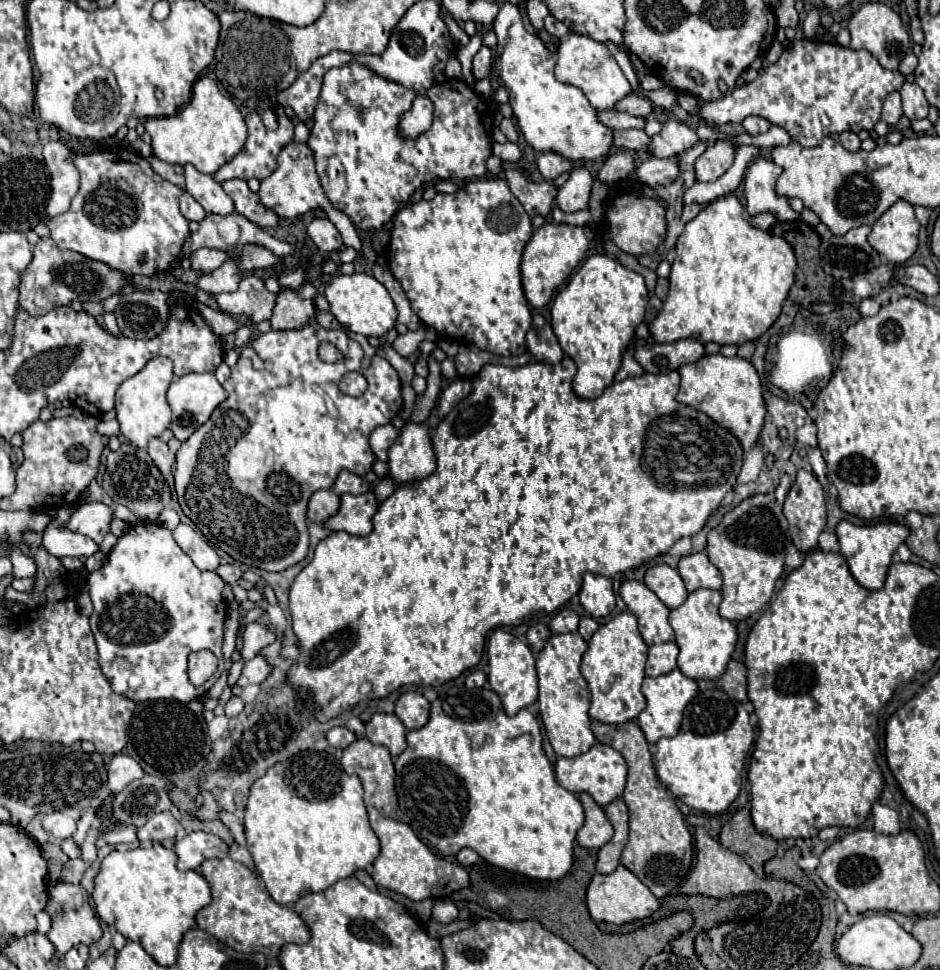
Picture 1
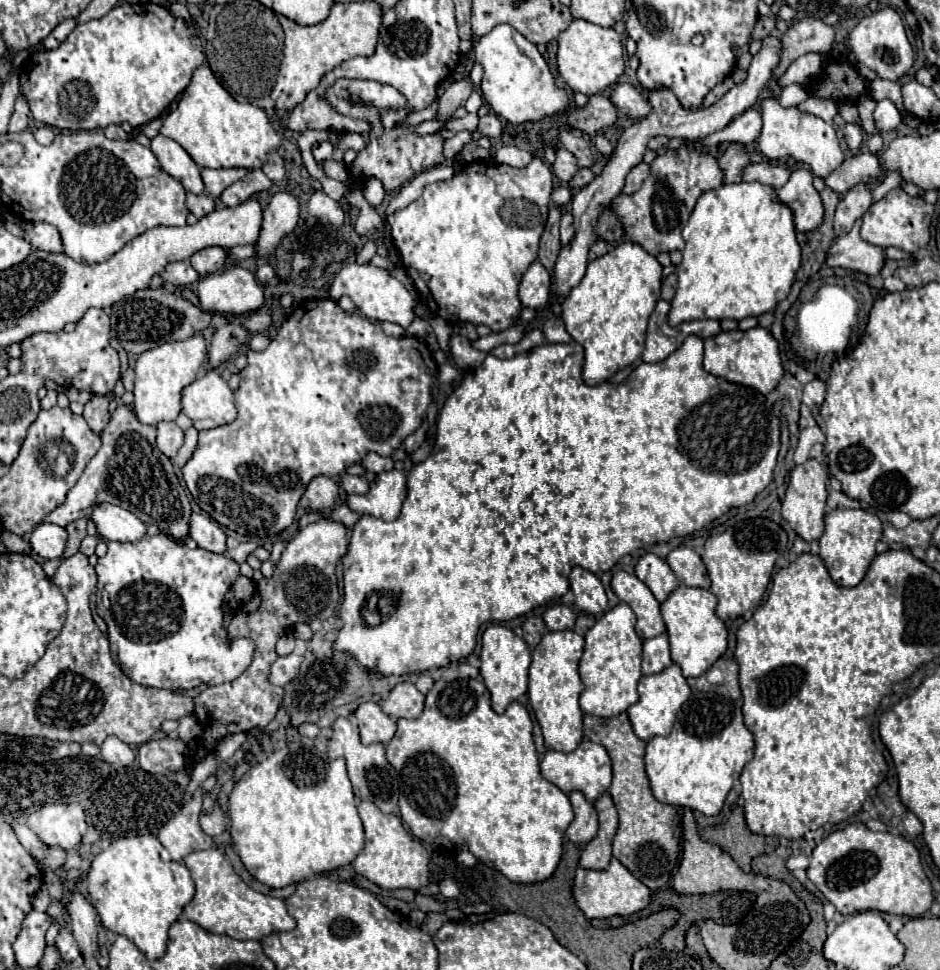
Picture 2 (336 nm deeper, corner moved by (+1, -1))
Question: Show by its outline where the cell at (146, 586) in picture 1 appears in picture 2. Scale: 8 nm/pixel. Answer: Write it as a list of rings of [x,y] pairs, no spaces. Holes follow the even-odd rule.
[[[159,534],[159,536],[145,536],[139,542],[107,542],[109,550],[103,558],[99,558],[95,570],[99,576],[99,584],[97,584],[97,612],[99,616],[107,622],[107,636],[111,642],[111,648],[117,652],[117,662],[121,666],[121,670],[133,680],[139,682],[143,686],[155,686],[155,688],[165,688],[165,690],[189,690],[189,688],[197,688],[199,684],[207,684],[207,686],[217,686],[221,682],[231,682],[235,680],[239,674],[243,674],[249,666],[249,662],[253,660],[253,652],[255,652],[255,642],[251,642],[249,638],[237,638],[237,640],[229,640],[227,628],[223,626],[223,600],[225,600],[225,592],[229,590],[229,586],[241,576],[239,574],[239,564],[233,562],[231,558],[227,558],[225,554],[213,554],[209,550],[201,550],[201,548],[189,548],[183,542],[175,542],[173,538],[169,538],[167,534]]]

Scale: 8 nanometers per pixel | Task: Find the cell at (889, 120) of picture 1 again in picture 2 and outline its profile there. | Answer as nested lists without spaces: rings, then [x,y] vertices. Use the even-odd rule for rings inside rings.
[[[881,100],[881,102],[877,102],[873,120],[875,120],[875,128],[879,132],[889,132],[889,130],[897,128],[897,124],[901,122],[901,114],[891,100]]]

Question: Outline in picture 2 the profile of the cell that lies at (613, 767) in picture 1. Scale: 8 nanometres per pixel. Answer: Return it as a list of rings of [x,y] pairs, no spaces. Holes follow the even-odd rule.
[[[583,740],[573,752],[563,754],[555,750],[547,750],[541,760],[541,774],[555,784],[565,794],[579,790],[585,794],[589,802],[595,802],[597,796],[601,796],[609,784],[611,784],[611,758],[607,756],[607,750],[601,744],[595,744],[591,740]]]

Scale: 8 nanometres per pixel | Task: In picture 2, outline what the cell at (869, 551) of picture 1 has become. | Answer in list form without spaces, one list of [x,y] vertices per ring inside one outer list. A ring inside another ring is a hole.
[[[837,508],[825,516],[825,532],[819,538],[819,556],[825,562],[829,576],[839,586],[857,586],[871,560],[875,558],[875,544],[879,542],[883,530],[881,520],[865,510],[849,510],[849,508]]]

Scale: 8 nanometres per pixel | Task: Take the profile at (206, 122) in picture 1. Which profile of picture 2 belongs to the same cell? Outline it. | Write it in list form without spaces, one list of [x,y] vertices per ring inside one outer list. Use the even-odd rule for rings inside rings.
[[[207,64],[193,72],[191,84],[181,94],[177,108],[165,116],[161,134],[179,142],[201,168],[257,170],[265,164],[267,154],[281,146],[281,136],[269,122],[265,110],[249,102],[237,102],[217,82]]]

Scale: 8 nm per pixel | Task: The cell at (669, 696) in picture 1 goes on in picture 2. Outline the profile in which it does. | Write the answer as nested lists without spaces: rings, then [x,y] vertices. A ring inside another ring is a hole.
[[[671,664],[669,668],[665,668],[659,674],[641,676],[641,680],[639,680],[639,702],[633,704],[627,710],[629,720],[633,724],[633,732],[641,740],[649,740],[653,736],[665,736],[665,734],[669,734],[671,728],[673,728],[677,712],[689,700],[689,696],[691,696],[691,688],[685,682],[685,678],[681,674],[681,668],[677,664]]]

